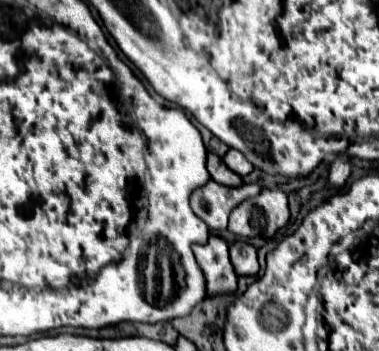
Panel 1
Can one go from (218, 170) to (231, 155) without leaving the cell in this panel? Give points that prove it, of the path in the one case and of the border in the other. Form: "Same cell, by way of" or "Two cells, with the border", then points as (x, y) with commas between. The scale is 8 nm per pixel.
Two cells, with the border (223, 158), (223, 161), (230, 170), (244, 178)

